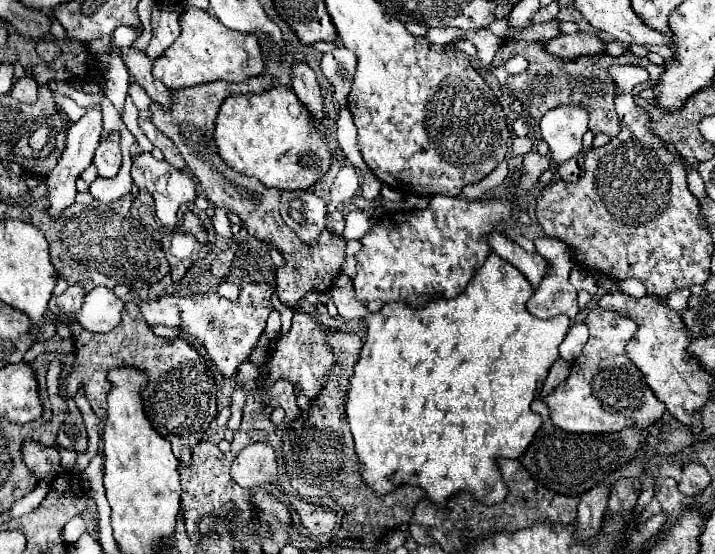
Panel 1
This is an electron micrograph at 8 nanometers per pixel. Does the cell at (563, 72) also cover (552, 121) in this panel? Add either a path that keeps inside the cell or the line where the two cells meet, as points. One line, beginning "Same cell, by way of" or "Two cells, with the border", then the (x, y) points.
Two cells, with the border (538, 125), (548, 111), (561, 106), (575, 105), (582, 106), (588, 112), (589, 130)

